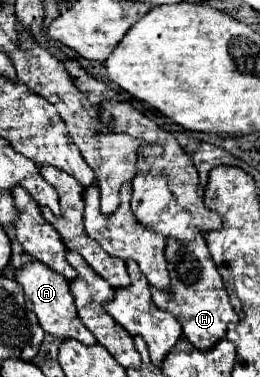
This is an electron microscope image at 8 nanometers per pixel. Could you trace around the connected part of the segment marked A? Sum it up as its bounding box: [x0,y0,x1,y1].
[16,261,96,345]

